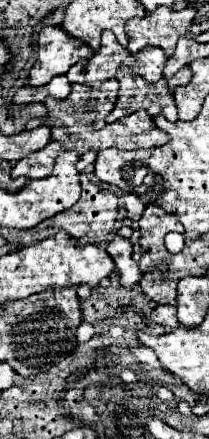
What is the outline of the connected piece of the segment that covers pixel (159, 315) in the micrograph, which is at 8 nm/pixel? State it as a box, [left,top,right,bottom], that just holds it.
[151,304,179,328]

